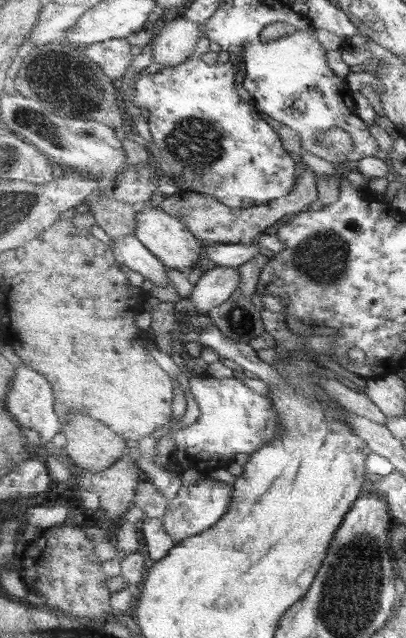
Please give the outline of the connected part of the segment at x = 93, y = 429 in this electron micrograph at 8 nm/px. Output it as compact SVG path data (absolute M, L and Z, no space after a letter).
M71 411L68 422L62 425L62 433L67 439L65 455L68 459L71 457L73 463L84 471L103 472L126 456L126 440L118 436L107 424L85 415L81 411Z

